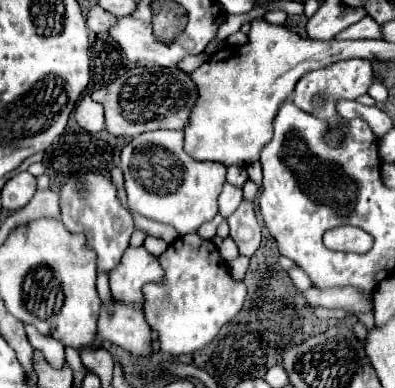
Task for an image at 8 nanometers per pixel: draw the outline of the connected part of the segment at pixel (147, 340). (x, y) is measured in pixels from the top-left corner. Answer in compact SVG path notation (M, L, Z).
M113 302L113 314L101 306L101 316L97 323L97 338L91 347L98 350L104 341L113 342L127 350L135 358L145 358L153 352L151 348L151 326L139 308L121 306Z

